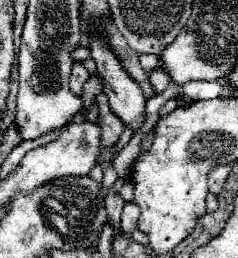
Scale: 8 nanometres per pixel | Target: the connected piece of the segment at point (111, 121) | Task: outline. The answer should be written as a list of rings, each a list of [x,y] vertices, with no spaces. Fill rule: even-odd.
[[[99,94],[95,100],[99,104],[99,126],[101,126],[101,132],[103,132],[101,134],[101,150],[107,150],[107,148],[111,148],[111,146],[117,144],[117,140],[119,140],[119,136],[121,136],[121,132],[123,132],[125,126],[111,112],[105,94]]]

